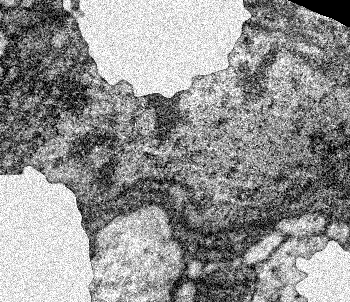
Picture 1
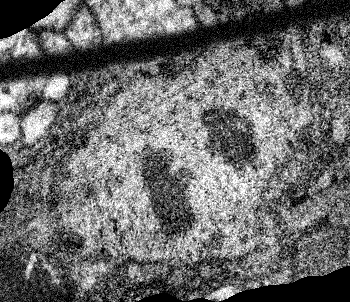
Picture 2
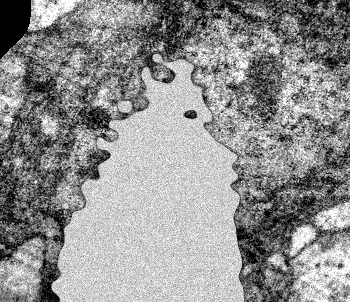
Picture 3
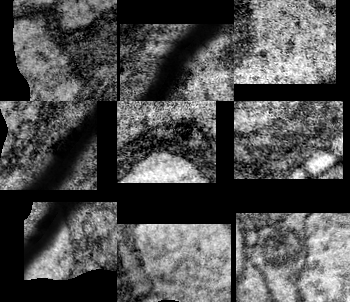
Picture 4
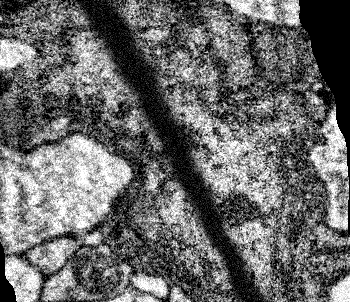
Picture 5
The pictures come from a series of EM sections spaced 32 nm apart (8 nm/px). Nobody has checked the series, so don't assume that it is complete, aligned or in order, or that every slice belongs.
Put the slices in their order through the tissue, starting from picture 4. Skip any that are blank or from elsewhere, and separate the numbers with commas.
4, 2, 3, 5, 1

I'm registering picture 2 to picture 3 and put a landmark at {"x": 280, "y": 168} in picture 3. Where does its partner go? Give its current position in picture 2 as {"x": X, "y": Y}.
{"x": 112, "y": 132}

